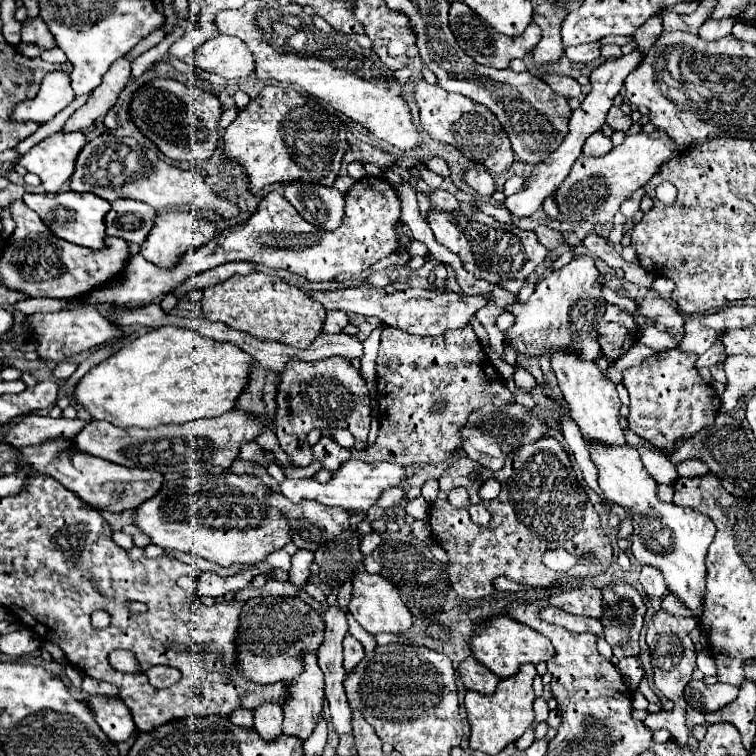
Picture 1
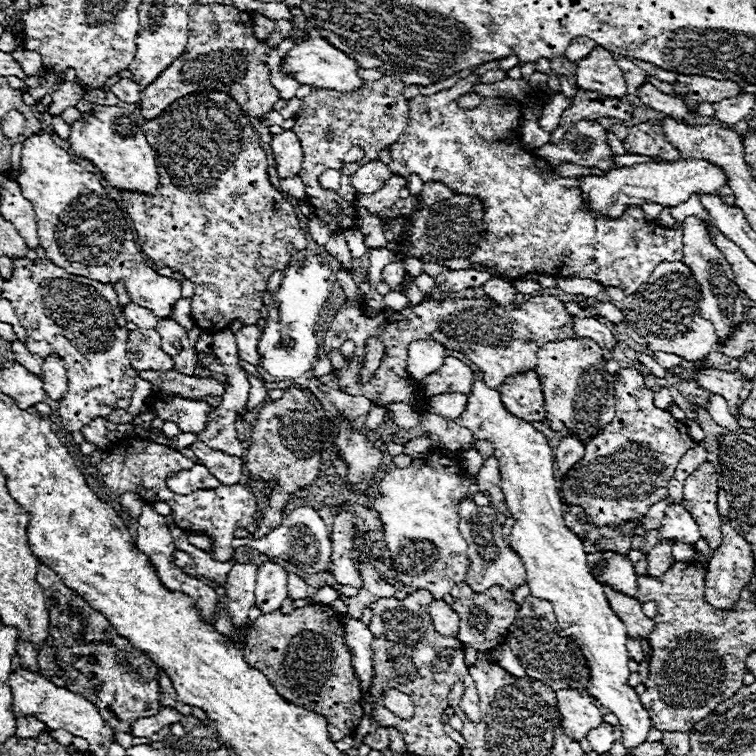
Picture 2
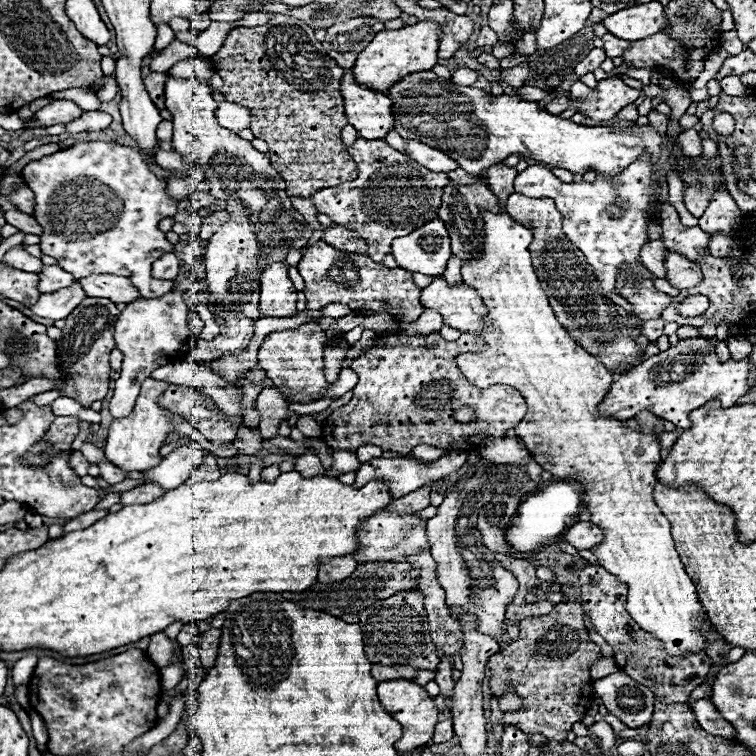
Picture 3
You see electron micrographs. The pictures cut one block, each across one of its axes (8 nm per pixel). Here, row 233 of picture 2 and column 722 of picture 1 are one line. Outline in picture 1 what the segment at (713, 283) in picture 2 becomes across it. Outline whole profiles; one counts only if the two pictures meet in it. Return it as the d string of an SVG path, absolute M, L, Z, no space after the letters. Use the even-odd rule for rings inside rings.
M692 680L684 688L684 700L698 712L720 710L738 696L738 688L732 684L706 684L704 680Z

